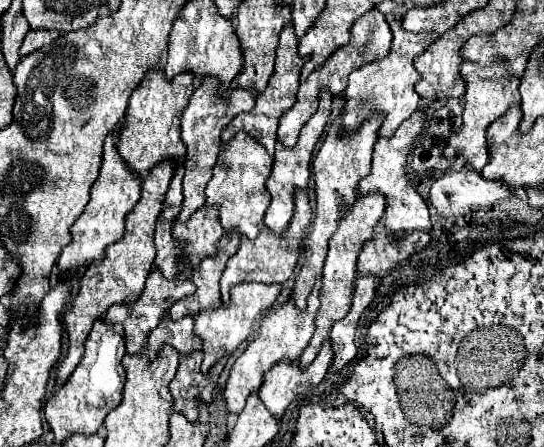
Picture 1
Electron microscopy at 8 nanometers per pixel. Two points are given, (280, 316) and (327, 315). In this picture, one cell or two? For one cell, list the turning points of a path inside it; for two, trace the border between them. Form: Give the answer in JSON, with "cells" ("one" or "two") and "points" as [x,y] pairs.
{"cells":"two","points":[[298,360],[305,352],[315,332],[315,317],[320,309],[321,275]]}

